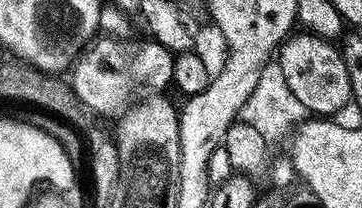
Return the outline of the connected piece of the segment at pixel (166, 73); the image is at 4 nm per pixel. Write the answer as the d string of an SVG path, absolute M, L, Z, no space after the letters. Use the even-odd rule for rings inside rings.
M98 36L75 60L75 66L71 70L69 83L74 93L85 103L91 107L96 116L113 117L113 119L122 118L130 107L138 100L137 94L152 94L153 86L161 89L165 86L169 87L173 81L173 69L175 68L174 52L168 50L167 47L161 46L160 43L154 41L125 41L123 39L115 39L113 37ZM103 65L111 67L109 73L105 73Z

